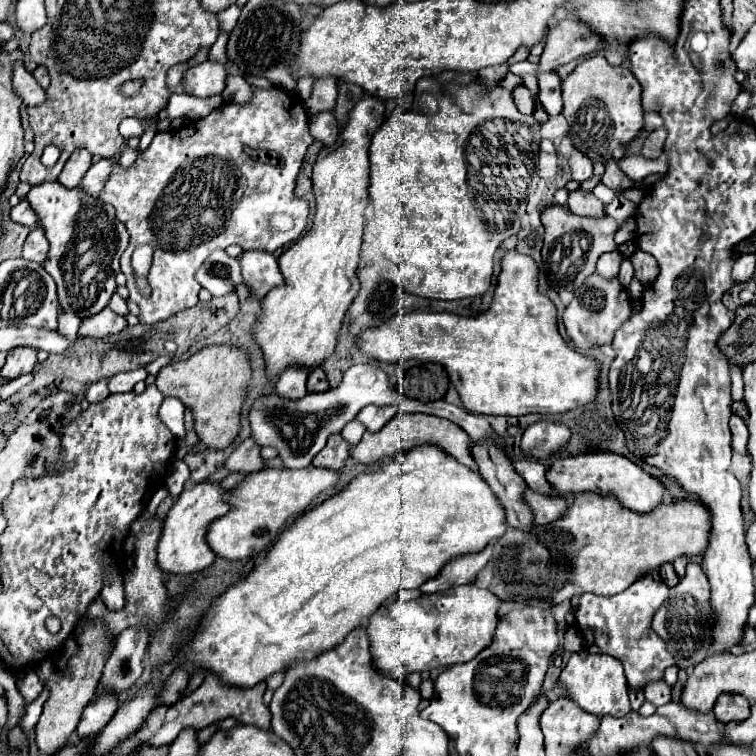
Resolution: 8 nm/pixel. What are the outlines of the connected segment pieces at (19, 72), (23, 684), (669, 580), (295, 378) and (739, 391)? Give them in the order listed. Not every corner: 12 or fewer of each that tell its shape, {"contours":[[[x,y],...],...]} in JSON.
{"contours":[[[21,64],[13,70],[13,88],[25,106],[39,106],[45,90]],[[34,671],[17,681],[25,702],[41,693],[43,684]],[[673,564],[659,568],[663,582],[669,588],[679,582]],[[287,366],[275,392],[287,398],[307,392],[307,366]],[[730,365],[733,401],[744,399],[741,366]]]}

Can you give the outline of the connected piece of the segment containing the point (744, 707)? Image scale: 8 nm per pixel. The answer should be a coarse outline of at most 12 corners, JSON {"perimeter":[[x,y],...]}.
{"perimeter":[[721,694],[715,718],[723,724],[745,720],[749,700],[739,694]]}

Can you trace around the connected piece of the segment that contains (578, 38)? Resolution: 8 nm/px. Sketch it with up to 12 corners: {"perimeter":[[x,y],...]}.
{"perimeter":[[571,18],[549,28],[537,76],[587,56],[603,38]]}

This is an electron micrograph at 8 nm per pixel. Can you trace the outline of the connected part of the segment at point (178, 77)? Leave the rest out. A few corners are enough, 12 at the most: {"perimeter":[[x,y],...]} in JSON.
{"perimeter":[[189,62],[171,66],[167,86],[172,93],[183,93],[183,76]]}

